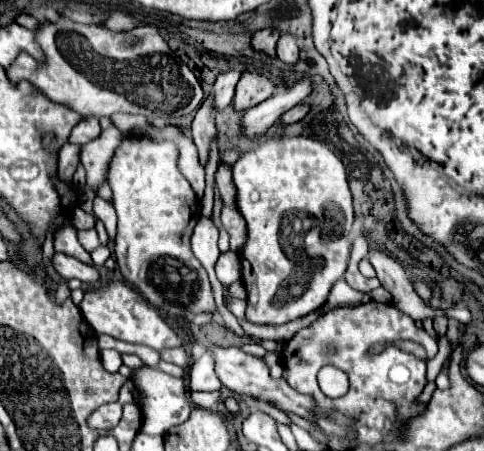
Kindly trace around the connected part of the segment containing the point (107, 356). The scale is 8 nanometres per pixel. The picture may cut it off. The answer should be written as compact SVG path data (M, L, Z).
M101 351L101 361L107 371L119 371L121 355L117 351Z

